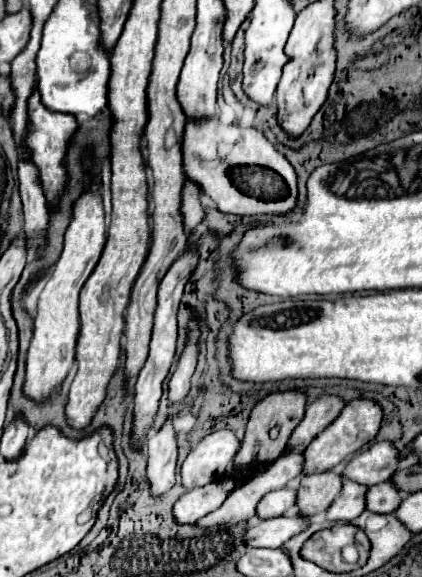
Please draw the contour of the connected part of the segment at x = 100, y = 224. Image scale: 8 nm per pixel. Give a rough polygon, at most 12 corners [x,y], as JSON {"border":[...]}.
{"border":[[99,185],[81,195],[39,297],[25,393],[67,377],[79,291],[105,245]]}

